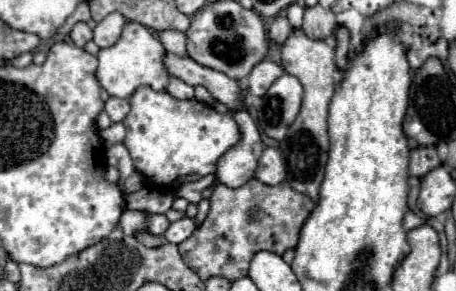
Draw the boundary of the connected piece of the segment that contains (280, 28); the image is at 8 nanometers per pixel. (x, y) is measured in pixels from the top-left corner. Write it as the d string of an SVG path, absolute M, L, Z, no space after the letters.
M276 16L274 22L272 22L272 26L270 26L270 30L268 30L270 42L282 46L282 44L286 42L288 34L290 34L290 28L292 28L292 26L290 26L290 22L288 22L284 16Z

